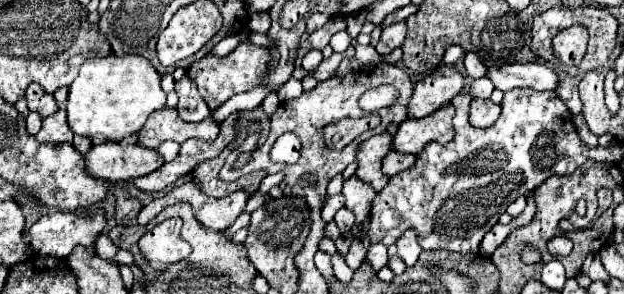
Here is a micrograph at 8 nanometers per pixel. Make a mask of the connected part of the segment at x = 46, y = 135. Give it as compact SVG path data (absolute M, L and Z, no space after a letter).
M60 106L56 114L48 116L42 120L42 128L40 132L36 134L36 140L38 142L48 142L48 144L62 144L62 142L68 142L72 144L78 152L86 154L92 146L90 138L84 138L84 136L78 136L74 134L70 128L68 128L68 122L66 122L66 108Z

